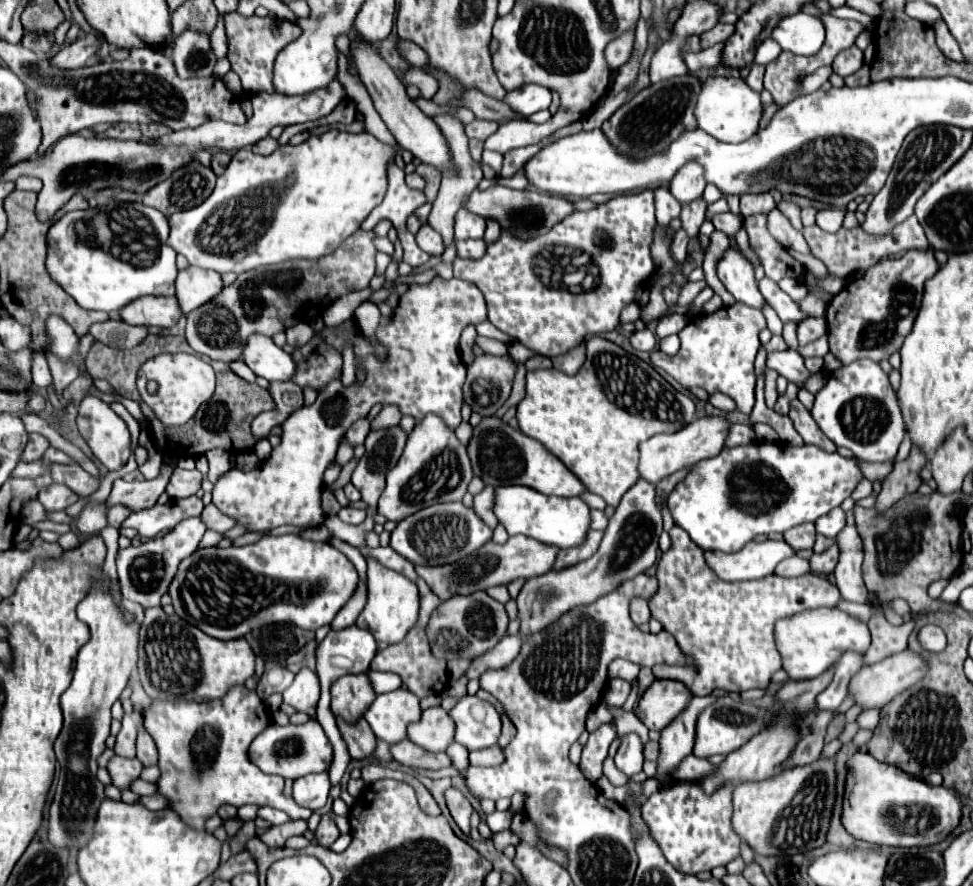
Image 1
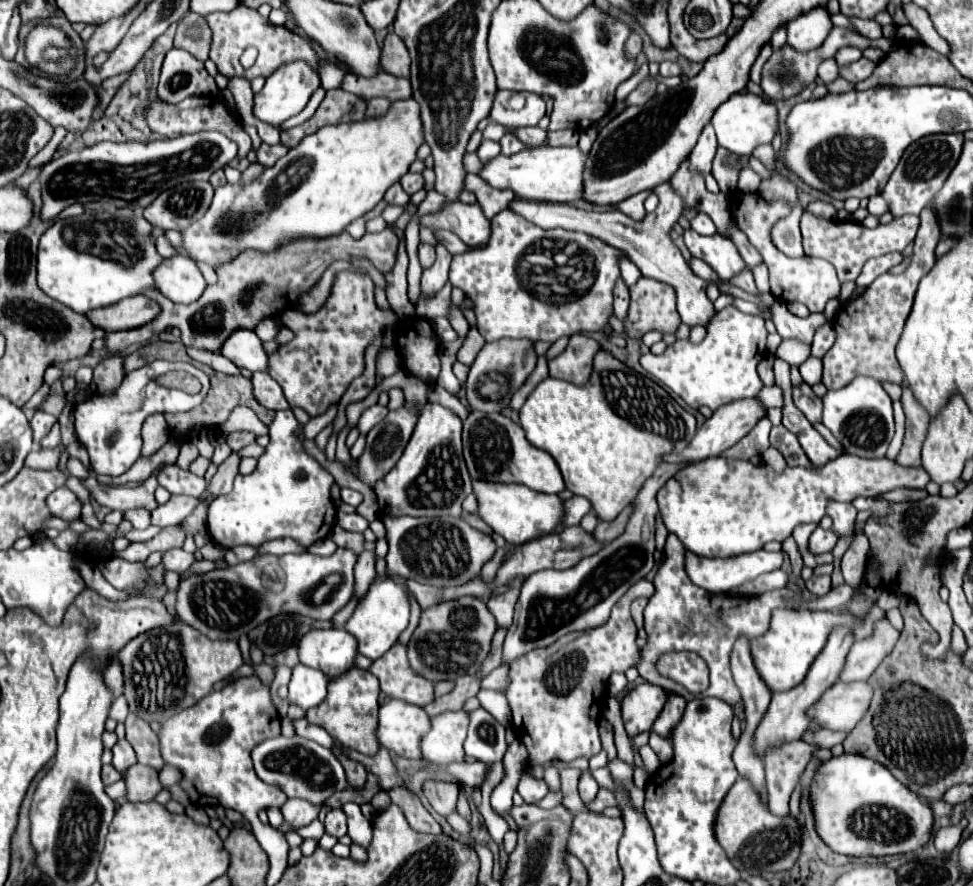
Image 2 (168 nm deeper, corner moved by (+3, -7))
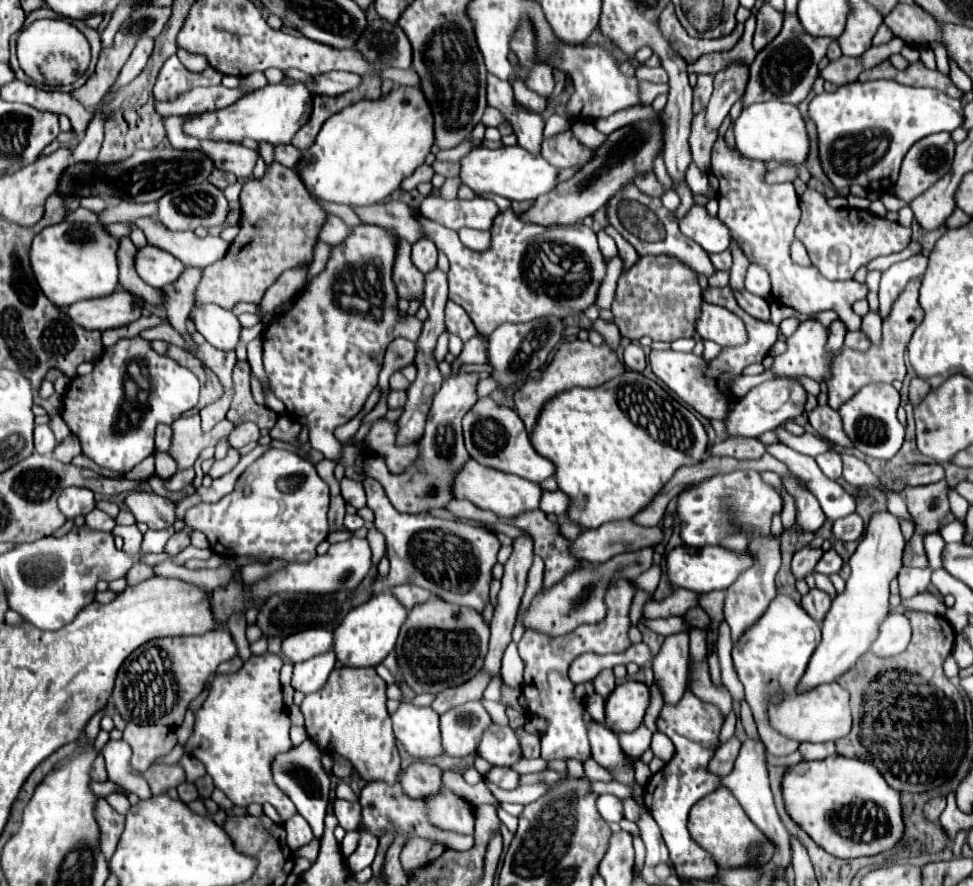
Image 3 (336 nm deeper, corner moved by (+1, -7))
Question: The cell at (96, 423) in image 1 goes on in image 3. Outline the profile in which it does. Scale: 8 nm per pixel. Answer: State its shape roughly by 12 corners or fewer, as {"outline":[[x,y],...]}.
{"outline":[[149,340],[107,346],[61,418],[85,456],[129,472],[199,400]]}

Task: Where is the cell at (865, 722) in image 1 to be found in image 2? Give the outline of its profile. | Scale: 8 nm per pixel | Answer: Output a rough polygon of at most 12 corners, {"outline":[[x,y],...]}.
{"outline":[[807,730],[803,740],[819,744],[821,748],[833,748],[843,744],[845,732]]}

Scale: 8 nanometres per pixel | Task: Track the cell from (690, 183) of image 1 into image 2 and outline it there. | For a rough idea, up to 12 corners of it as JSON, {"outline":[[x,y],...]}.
{"outline":[[707,124],[687,158],[689,170],[711,174],[717,138]]}

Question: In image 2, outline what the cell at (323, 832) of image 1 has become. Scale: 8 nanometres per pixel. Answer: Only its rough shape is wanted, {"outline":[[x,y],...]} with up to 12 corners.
{"outline":[[341,808],[325,816],[325,832],[341,838],[347,834],[347,818]]}

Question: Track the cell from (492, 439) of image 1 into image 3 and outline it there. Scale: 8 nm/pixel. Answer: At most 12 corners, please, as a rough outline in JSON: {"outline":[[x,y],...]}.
{"outline":[[479,398],[463,418],[483,466],[535,484],[555,474],[517,412]]}

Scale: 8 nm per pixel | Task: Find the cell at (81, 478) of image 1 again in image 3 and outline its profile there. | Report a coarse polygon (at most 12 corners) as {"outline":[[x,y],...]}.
{"outline":[[127,492],[125,504],[151,530],[171,528],[175,504],[153,492]]}

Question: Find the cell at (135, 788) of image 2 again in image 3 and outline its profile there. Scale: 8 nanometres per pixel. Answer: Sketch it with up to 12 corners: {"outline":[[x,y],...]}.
{"outline":[[157,764],[145,772],[153,794],[185,782],[179,764]]}

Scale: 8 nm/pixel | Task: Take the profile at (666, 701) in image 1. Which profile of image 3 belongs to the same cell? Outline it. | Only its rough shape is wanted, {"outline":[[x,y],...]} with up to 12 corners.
{"outline":[[623,682],[605,698],[605,726],[633,732],[649,706],[649,688]]}

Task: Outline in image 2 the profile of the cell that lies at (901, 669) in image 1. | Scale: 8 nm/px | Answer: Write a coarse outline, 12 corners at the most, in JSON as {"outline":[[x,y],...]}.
{"outline":[[837,682],[813,722],[851,732],[867,714],[871,682]]}

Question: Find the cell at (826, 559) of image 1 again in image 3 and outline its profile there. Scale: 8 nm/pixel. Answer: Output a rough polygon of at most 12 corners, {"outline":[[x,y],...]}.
{"outline":[[817,588],[803,596],[801,608],[819,624],[831,598]]}

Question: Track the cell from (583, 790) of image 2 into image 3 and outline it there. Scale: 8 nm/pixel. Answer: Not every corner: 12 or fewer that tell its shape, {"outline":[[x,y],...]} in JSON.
{"outline":[[611,794],[597,800],[607,822],[623,820],[623,800]]}

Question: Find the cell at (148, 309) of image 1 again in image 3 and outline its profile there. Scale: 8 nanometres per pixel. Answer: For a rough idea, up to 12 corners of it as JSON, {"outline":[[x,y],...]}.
{"outline":[[125,290],[81,300],[67,316],[87,330],[121,328],[141,310]]}

